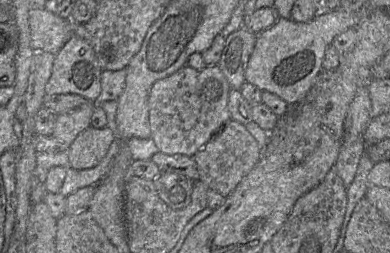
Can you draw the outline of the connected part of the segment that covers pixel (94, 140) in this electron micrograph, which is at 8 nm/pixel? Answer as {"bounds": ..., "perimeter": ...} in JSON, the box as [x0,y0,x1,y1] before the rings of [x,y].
{"bounds":[66,126,117,170],"perimeter":[[[89,126],[78,134],[66,151],[70,167],[83,170],[97,166],[116,139],[117,135],[113,129],[96,129]]]}

